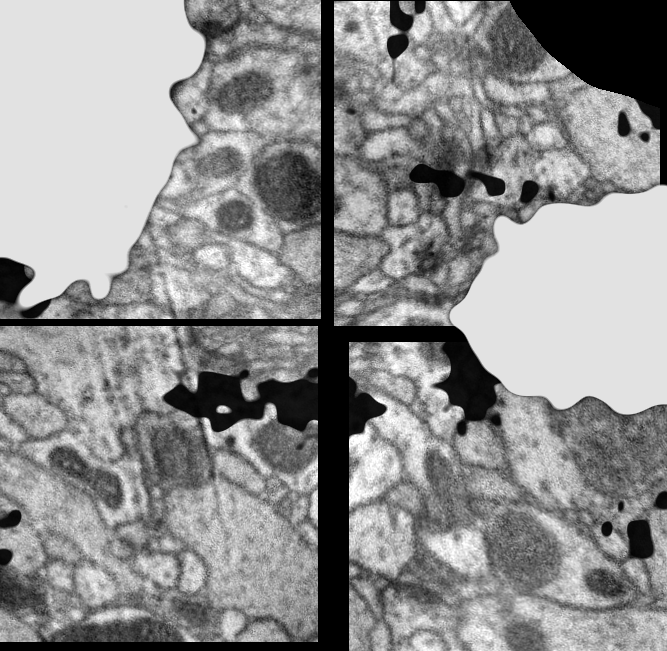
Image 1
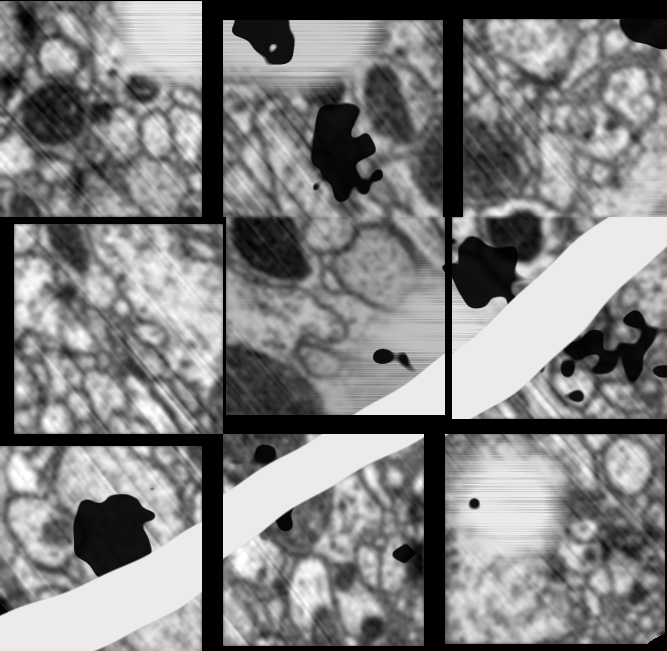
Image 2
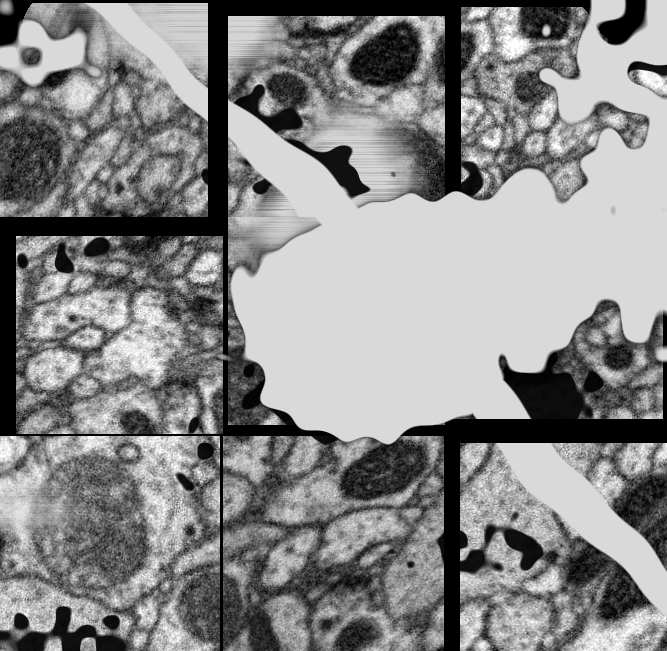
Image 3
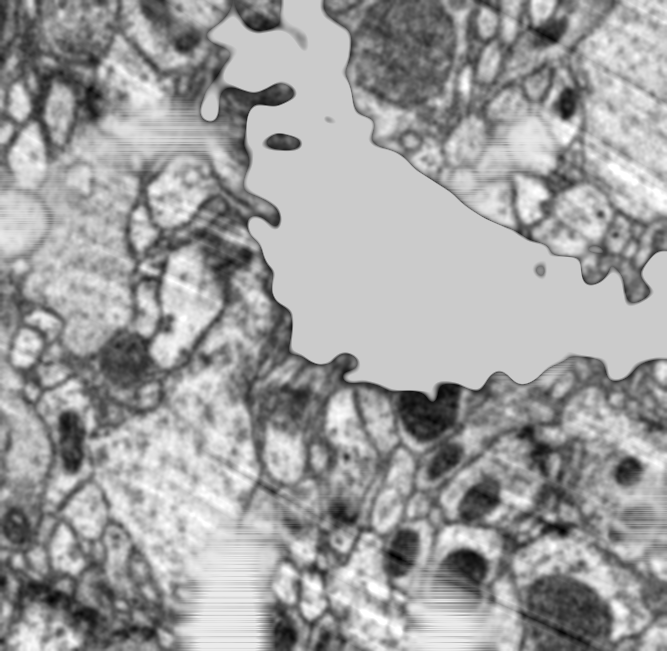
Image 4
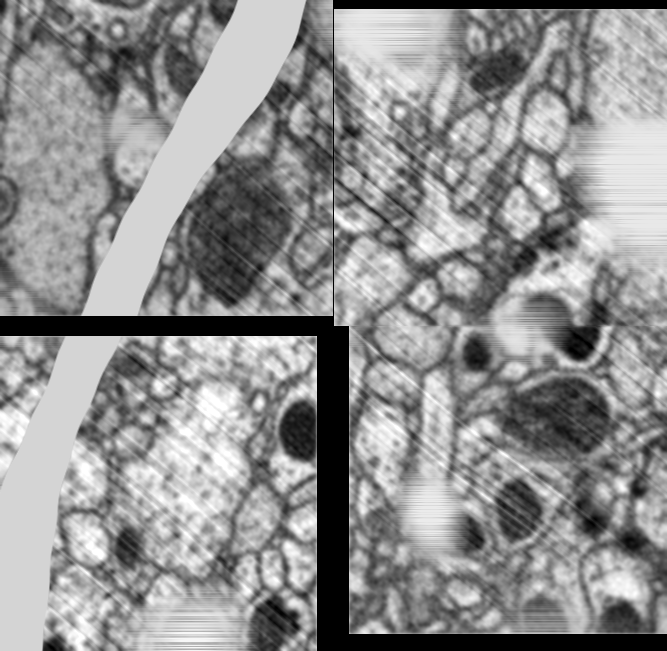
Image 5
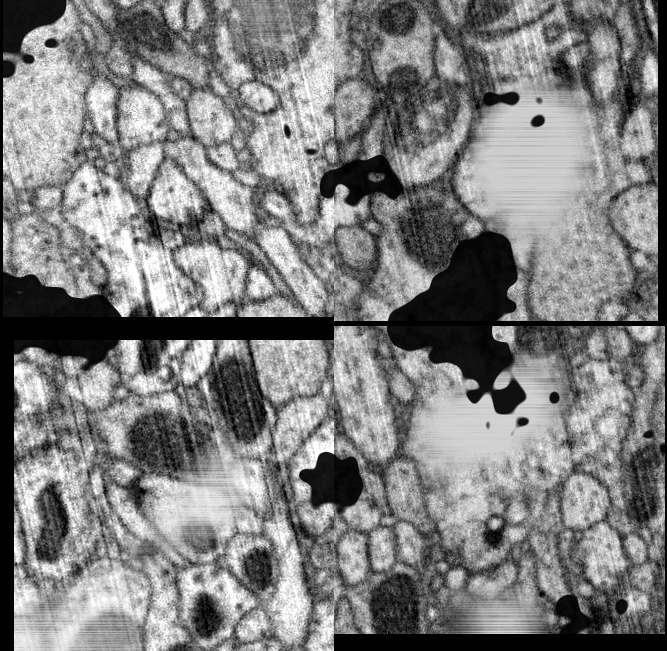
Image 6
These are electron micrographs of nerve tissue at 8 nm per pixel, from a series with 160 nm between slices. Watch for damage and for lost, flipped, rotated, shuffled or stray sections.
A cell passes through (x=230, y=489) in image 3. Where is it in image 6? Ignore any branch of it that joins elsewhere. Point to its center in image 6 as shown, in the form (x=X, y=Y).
(x=353, y=104)

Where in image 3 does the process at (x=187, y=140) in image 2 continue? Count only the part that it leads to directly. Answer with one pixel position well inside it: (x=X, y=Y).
(x=541, y=117)

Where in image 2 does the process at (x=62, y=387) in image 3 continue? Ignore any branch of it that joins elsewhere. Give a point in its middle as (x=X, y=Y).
(x=629, y=466)

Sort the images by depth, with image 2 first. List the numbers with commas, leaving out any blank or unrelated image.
2, 5, 6, 4, 1, 3

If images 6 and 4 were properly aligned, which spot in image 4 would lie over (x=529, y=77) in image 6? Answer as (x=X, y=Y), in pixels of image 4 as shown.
(x=134, y=89)

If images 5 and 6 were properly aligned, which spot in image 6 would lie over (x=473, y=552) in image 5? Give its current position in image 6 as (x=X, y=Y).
(x=238, y=577)

